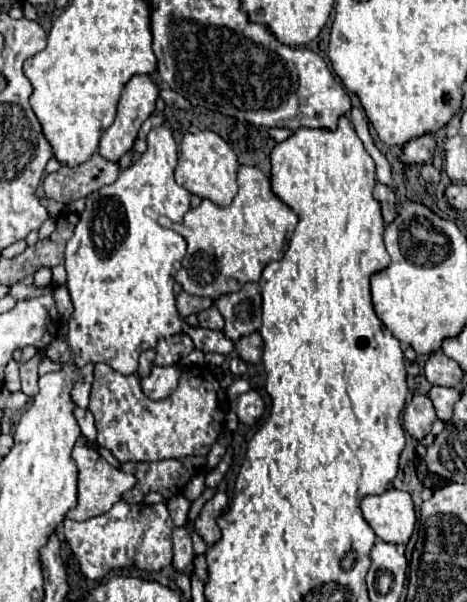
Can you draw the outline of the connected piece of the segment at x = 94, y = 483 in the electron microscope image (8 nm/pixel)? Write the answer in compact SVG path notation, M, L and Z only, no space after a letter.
M77 442L73 448L73 460L77 462L77 468L79 468L79 492L77 492L77 508L69 510L69 514L67 514L67 518L71 518L71 520L83 522L93 516L101 516L101 514L109 512L111 506L115 502L119 502L123 498L123 494L135 486L133 474L113 468L97 450L89 450L81 442Z

